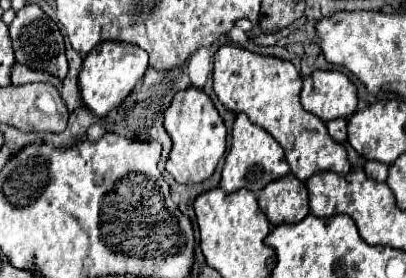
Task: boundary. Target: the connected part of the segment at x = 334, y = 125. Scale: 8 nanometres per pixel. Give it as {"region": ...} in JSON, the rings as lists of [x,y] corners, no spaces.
{"region":[[[338,118],[338,120],[332,120],[326,124],[328,126],[328,132],[330,136],[336,140],[336,142],[348,142],[348,120],[346,118]]]}

